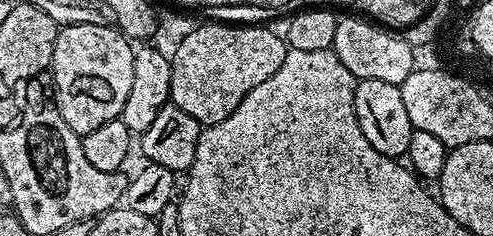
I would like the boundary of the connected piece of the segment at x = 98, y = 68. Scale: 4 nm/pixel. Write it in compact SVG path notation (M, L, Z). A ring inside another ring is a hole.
M103 22L70 25L57 30L56 44L52 54L50 76L56 82L55 110L74 129L74 133L83 137L98 125L106 125L106 121L118 119L122 113L122 105L126 105L126 97L130 93L130 81L134 81L134 47L115 26L104 27Z

